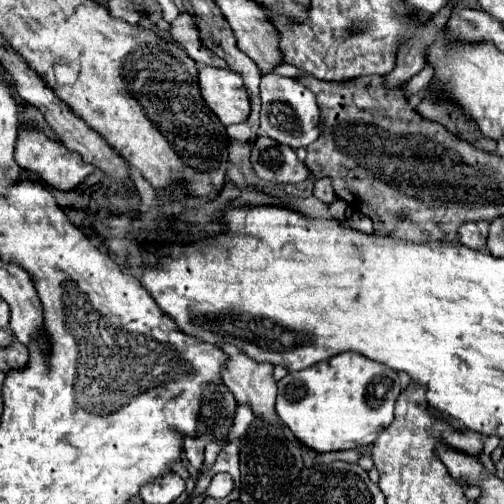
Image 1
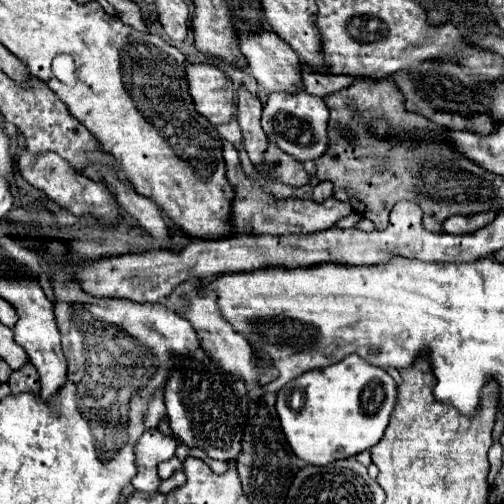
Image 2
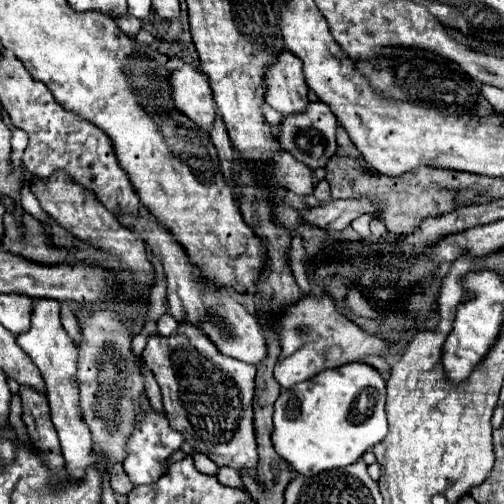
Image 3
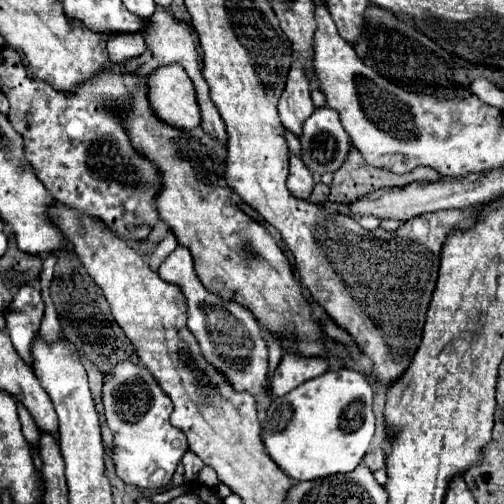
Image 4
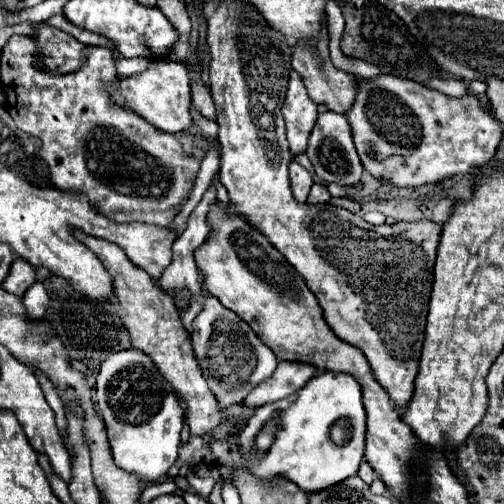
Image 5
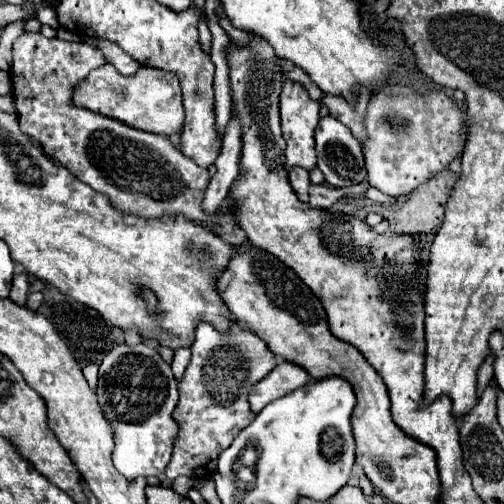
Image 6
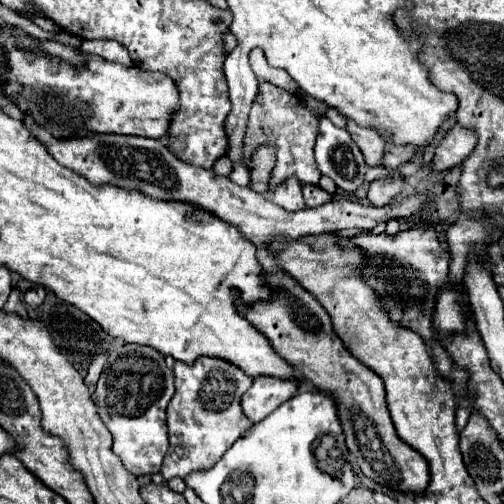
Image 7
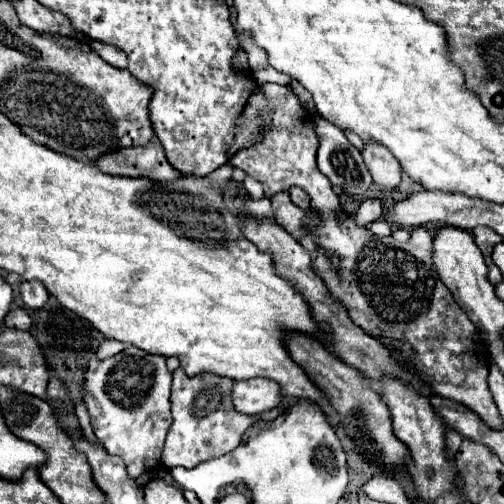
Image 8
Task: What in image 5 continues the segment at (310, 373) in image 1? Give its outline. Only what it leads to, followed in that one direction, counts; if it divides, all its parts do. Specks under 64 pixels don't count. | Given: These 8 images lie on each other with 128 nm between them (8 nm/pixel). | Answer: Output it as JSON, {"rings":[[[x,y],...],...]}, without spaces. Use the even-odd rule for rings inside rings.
{"rings":[[[320,372],[288,398],[260,406],[240,432],[240,452],[258,480],[280,476],[312,494],[336,486],[358,472],[364,458],[364,436],[366,412],[362,406],[362,388],[356,378],[350,374]],[[270,420],[276,422],[274,442],[268,452],[260,454],[254,450],[254,438]]]}

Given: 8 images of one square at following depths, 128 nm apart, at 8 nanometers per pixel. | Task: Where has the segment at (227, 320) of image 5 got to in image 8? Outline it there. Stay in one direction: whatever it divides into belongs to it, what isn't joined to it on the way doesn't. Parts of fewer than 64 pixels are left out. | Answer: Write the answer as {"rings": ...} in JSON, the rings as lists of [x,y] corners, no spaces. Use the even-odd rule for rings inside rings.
{"rings":[[[182,368],[174,372],[172,398],[170,398],[174,422],[162,450],[162,464],[166,468],[174,468],[174,466],[194,468],[200,462],[228,454],[240,444],[244,432],[254,422],[272,421],[280,414],[278,408],[257,416],[246,416],[236,412],[230,400],[230,386],[232,386],[232,380],[228,378],[218,378],[218,376],[188,378]]]}

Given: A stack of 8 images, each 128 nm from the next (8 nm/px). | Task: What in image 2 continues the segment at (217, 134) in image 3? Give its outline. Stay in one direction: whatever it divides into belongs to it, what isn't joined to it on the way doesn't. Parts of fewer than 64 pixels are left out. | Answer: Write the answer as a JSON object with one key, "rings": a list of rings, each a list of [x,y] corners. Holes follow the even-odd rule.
{"rings":[[[224,142],[224,162],[226,162],[226,177],[235,191],[236,208],[232,204],[232,226],[238,234],[254,232],[254,234],[274,234],[274,236],[284,236],[284,234],[312,234],[312,232],[322,232],[332,226],[344,216],[352,212],[352,206],[348,202],[340,202],[336,198],[328,198],[326,202],[314,202],[314,200],[276,200],[272,194],[264,192],[254,180],[250,180],[238,160],[238,152],[230,142]]]}

